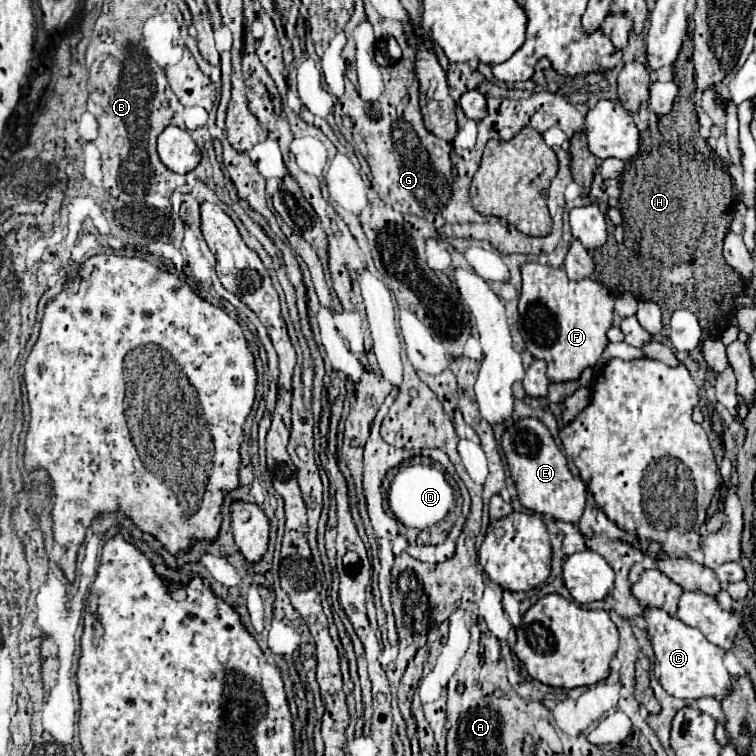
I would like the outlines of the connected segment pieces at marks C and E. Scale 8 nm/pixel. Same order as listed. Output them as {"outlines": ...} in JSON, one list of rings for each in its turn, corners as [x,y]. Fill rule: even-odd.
{"outlines":[[[[646,609],[644,619],[648,623],[648,641],[654,649],[654,677],[660,681],[666,693],[680,699],[700,699],[714,695],[724,699],[730,689],[732,677],[724,667],[724,651],[712,645],[698,629],[684,625],[680,619],[666,615],[662,609]]],[[[522,417],[516,423],[508,425],[502,433],[502,449],[520,503],[526,509],[536,513],[548,513],[554,519],[562,519],[568,523],[578,523],[584,511],[586,483],[570,473],[566,457],[556,447],[548,427],[540,419]]]]}

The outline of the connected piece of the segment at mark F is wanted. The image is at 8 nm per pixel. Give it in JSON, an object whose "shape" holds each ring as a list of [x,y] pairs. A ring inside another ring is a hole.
{"shape":[[[526,263],[522,267],[520,335],[536,359],[548,363],[548,377],[556,383],[576,381],[586,367],[596,367],[608,345],[606,331],[612,327],[614,297],[592,279],[570,281],[562,267]]]}

